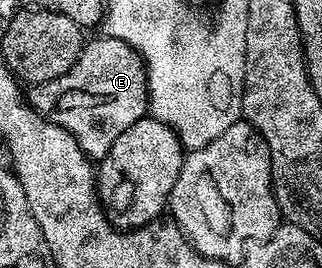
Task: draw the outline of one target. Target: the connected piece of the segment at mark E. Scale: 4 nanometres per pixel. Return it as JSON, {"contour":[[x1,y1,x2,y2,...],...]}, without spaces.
{"contour":[[99,38,85,42,78,61,61,77,33,84,26,95,40,115,70,132,94,161,104,159,114,141,148,111,148,81,141,56,120,38]]}

